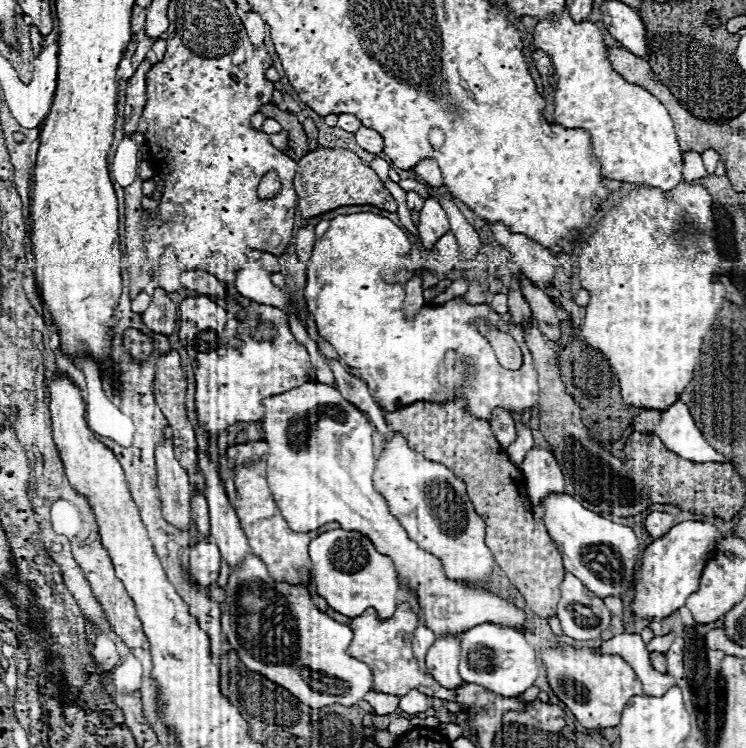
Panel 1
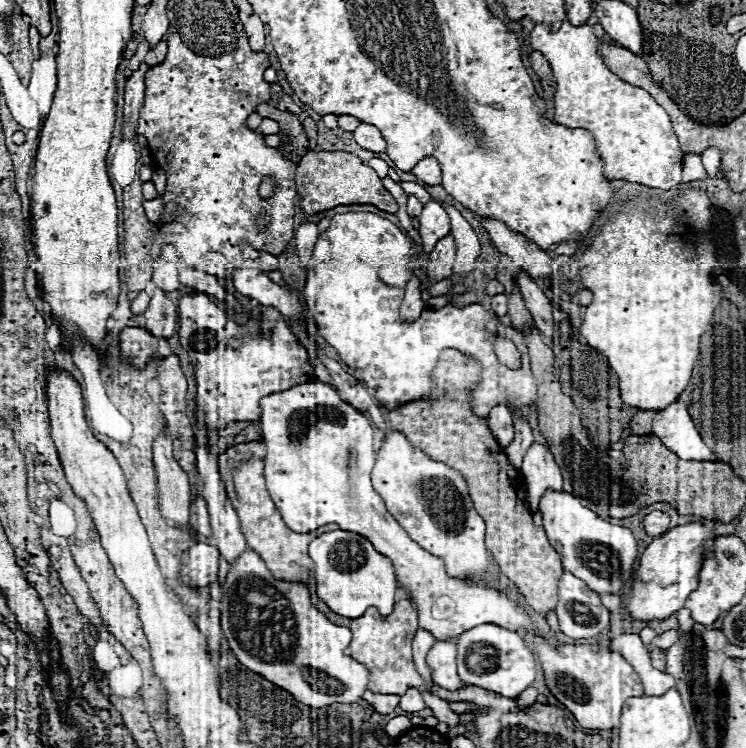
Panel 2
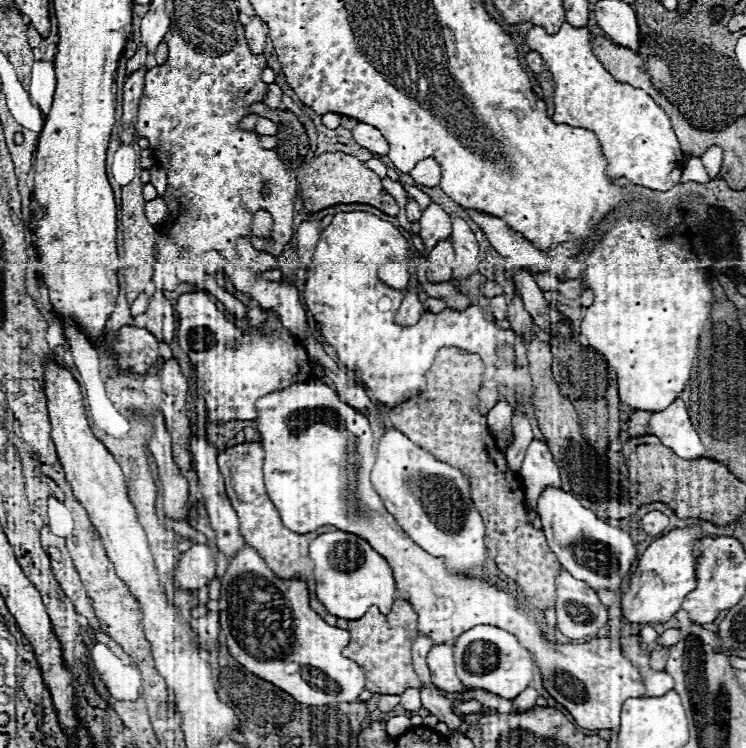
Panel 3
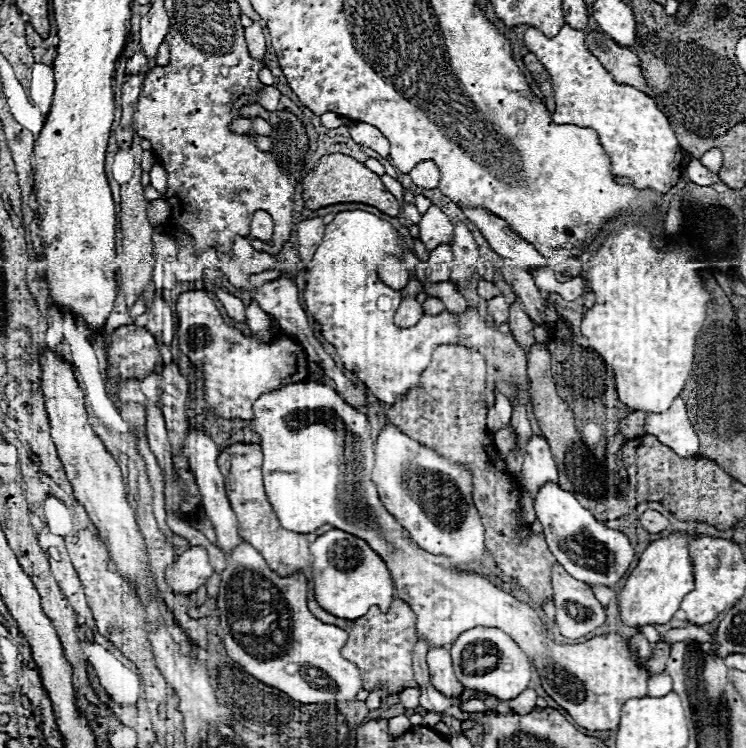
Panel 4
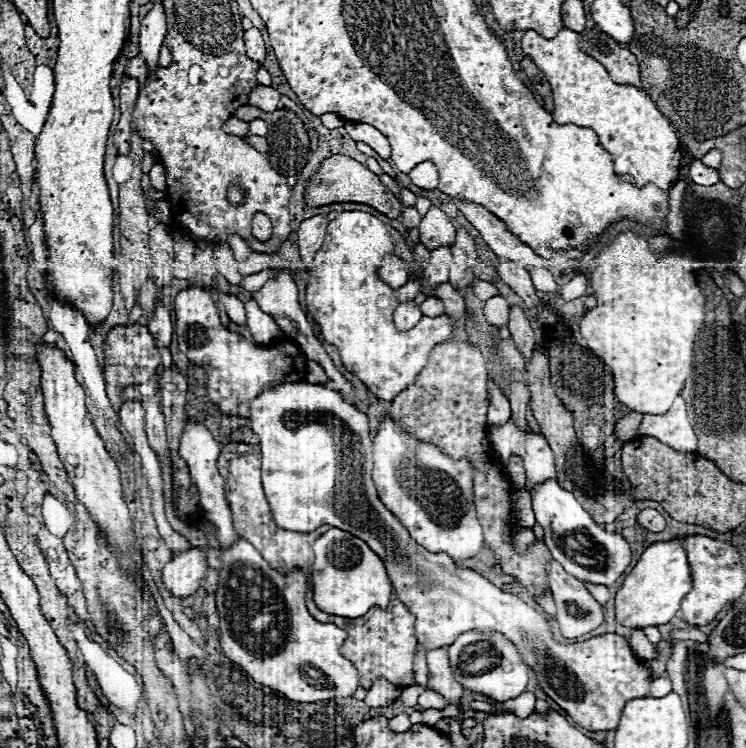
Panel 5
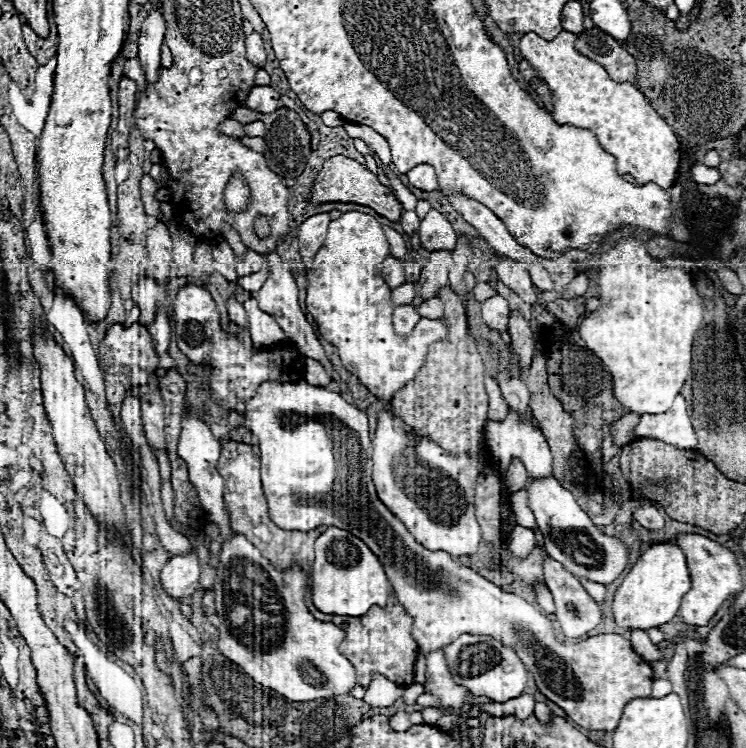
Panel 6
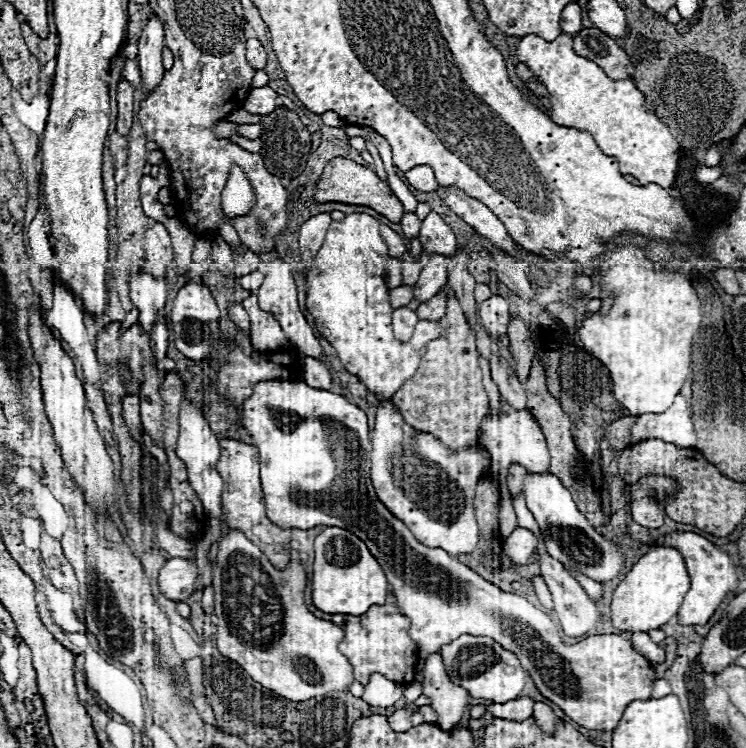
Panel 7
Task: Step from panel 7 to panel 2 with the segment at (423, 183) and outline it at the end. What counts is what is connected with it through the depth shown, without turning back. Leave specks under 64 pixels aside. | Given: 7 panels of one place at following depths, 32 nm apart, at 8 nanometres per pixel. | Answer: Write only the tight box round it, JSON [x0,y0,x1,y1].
[412,158,442,186]

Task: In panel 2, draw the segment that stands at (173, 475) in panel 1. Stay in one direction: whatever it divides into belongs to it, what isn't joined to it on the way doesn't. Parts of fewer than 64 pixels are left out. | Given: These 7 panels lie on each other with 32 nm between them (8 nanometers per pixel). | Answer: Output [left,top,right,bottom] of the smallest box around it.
[154,434,190,526]

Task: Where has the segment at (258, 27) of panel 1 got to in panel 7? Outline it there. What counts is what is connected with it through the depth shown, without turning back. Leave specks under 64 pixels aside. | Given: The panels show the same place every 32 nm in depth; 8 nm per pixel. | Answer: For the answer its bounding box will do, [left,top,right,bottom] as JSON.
[246,38,266,70]

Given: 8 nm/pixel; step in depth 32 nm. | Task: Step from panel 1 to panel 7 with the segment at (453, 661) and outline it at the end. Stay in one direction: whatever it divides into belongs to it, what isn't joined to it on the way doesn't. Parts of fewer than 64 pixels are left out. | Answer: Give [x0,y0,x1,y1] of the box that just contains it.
[422,652,468,730]

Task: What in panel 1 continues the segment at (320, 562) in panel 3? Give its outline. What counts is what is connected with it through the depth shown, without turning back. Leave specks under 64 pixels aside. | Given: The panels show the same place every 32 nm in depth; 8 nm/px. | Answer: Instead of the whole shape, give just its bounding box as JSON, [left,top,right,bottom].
[310,530,400,620]

